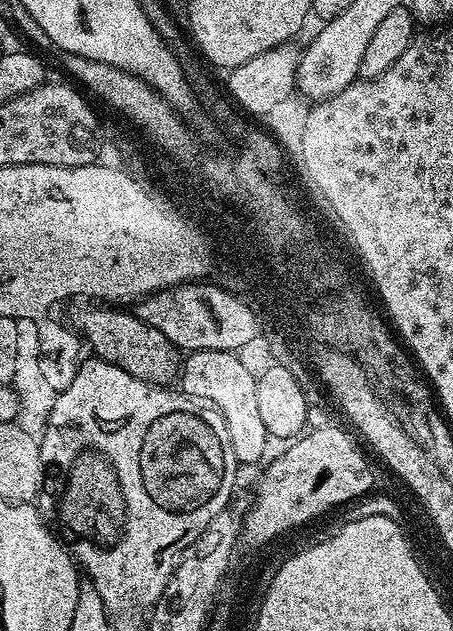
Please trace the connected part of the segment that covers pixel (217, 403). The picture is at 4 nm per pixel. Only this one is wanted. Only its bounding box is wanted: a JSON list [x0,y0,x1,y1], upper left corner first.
[179,350,271,465]

